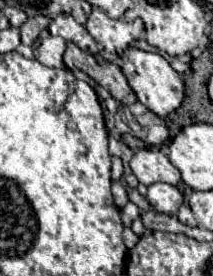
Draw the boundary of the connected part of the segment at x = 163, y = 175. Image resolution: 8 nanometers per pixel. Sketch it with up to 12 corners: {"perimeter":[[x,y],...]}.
{"perimeter":[[138,150],[130,160],[134,176],[146,186],[182,180],[162,150]]}

